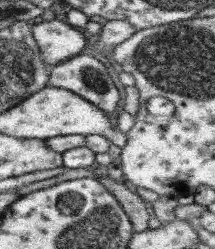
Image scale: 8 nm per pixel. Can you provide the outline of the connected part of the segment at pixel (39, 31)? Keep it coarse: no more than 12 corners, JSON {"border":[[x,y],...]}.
{"border":[[62,19],[32,26],[46,66],[82,54],[86,33]]}

